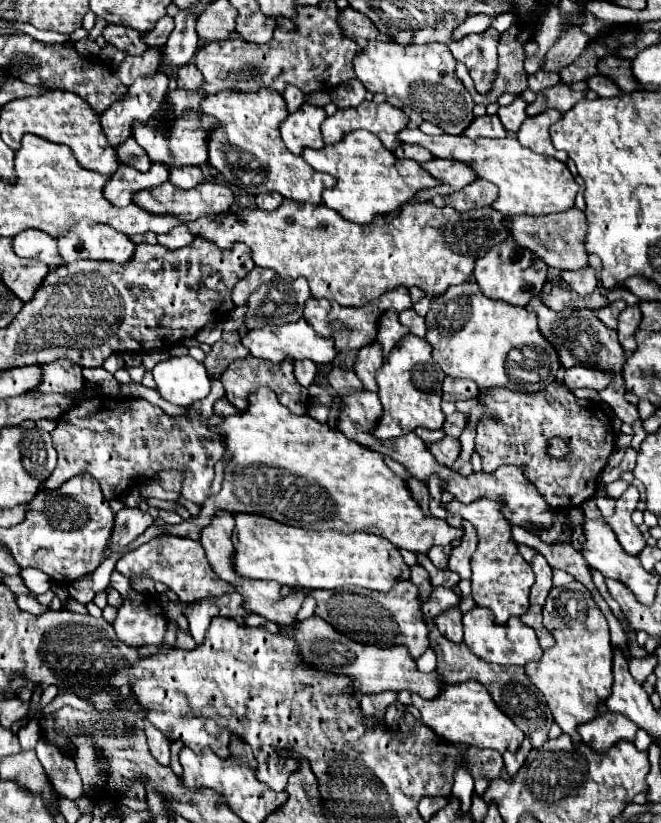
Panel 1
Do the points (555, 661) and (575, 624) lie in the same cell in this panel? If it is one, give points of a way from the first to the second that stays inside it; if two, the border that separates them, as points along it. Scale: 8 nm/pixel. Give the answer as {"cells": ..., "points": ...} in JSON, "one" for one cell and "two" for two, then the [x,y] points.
{"cells":"one","points":[[568,644]]}

